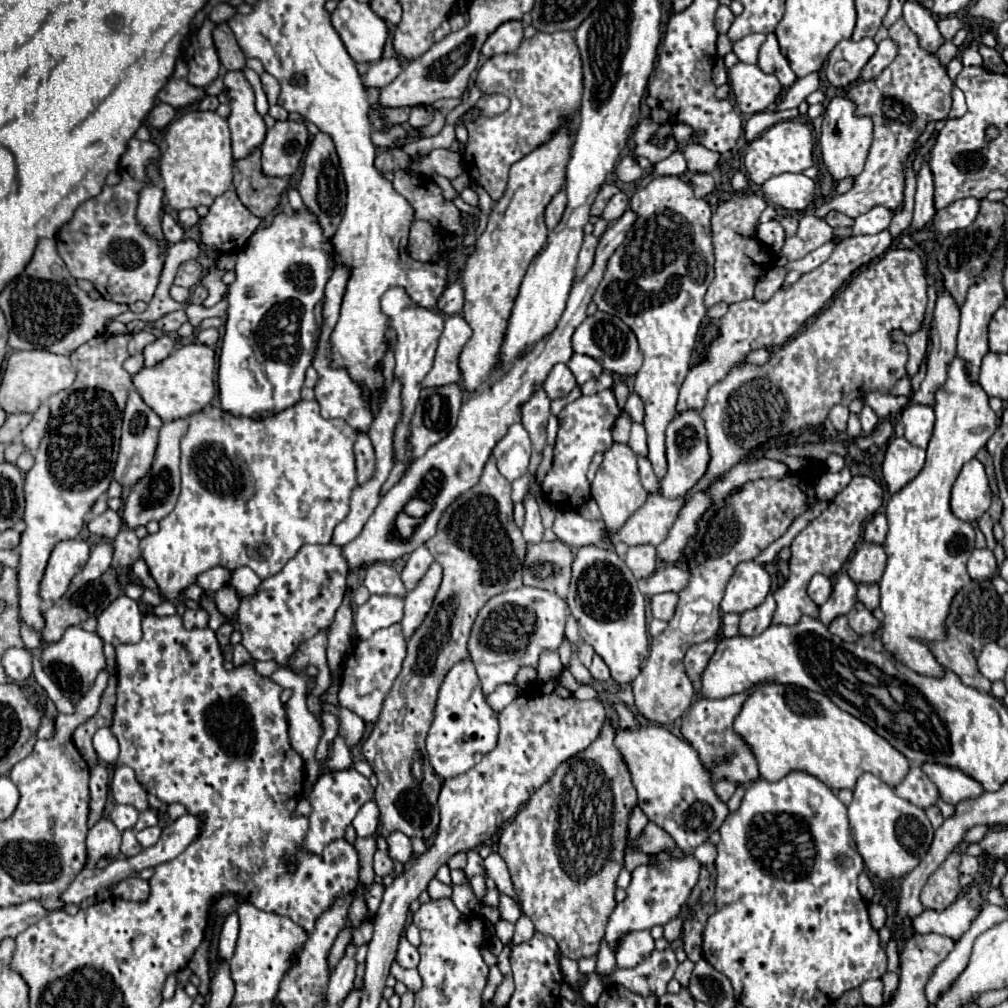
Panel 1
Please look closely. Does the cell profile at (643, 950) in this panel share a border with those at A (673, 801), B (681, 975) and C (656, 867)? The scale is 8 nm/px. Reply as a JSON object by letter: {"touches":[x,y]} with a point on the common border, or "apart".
{"A":"apart","B":"apart","C":{"touches":[626,933]}}

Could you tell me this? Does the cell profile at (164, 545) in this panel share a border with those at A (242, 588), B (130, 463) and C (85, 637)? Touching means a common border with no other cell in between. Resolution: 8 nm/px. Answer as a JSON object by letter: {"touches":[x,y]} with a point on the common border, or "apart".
{"A":{"touches":[250,568]},"B":"apart","C":"apart"}

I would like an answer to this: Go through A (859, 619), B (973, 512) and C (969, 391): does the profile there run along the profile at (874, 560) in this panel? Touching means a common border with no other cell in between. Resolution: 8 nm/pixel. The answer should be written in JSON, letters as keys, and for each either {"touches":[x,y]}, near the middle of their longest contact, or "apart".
{"A":"apart","B":"apart","C":{"touches":[885,564]}}

